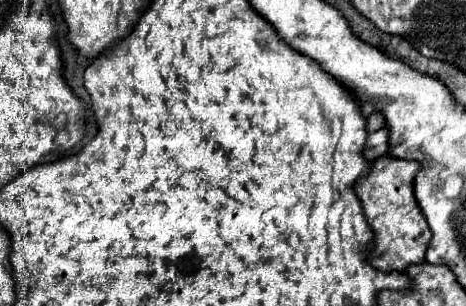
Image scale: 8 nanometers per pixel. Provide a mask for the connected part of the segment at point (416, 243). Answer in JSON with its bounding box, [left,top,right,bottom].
[353,156,431,272]

